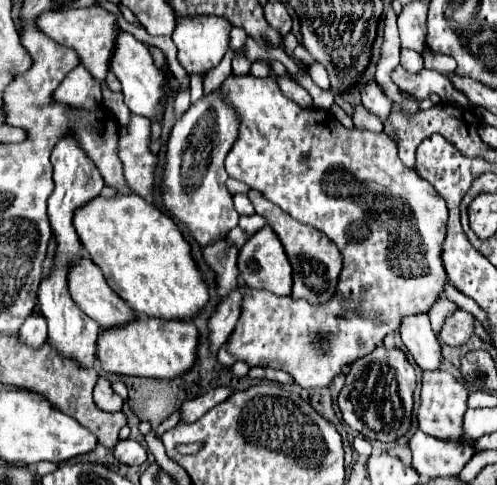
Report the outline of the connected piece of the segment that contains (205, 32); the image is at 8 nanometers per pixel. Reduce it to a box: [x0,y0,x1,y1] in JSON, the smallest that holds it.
[172,17,228,73]

